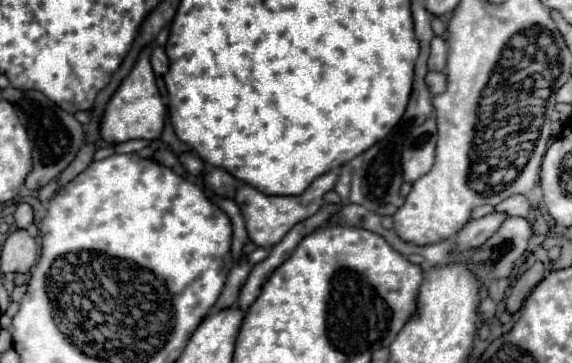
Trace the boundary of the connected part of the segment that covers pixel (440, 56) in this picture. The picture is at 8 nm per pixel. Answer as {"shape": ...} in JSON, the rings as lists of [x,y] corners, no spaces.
{"shape":[[[435,36],[431,40],[431,56],[429,56],[429,70],[443,72],[447,62],[447,42],[441,36]]]}

